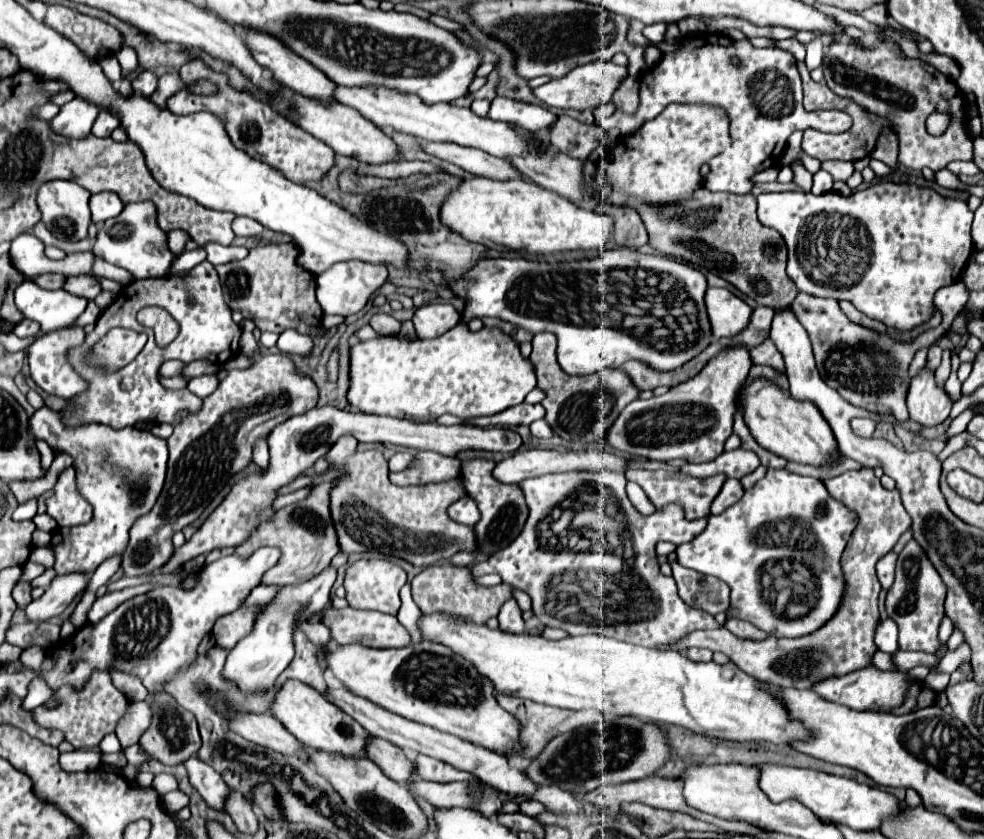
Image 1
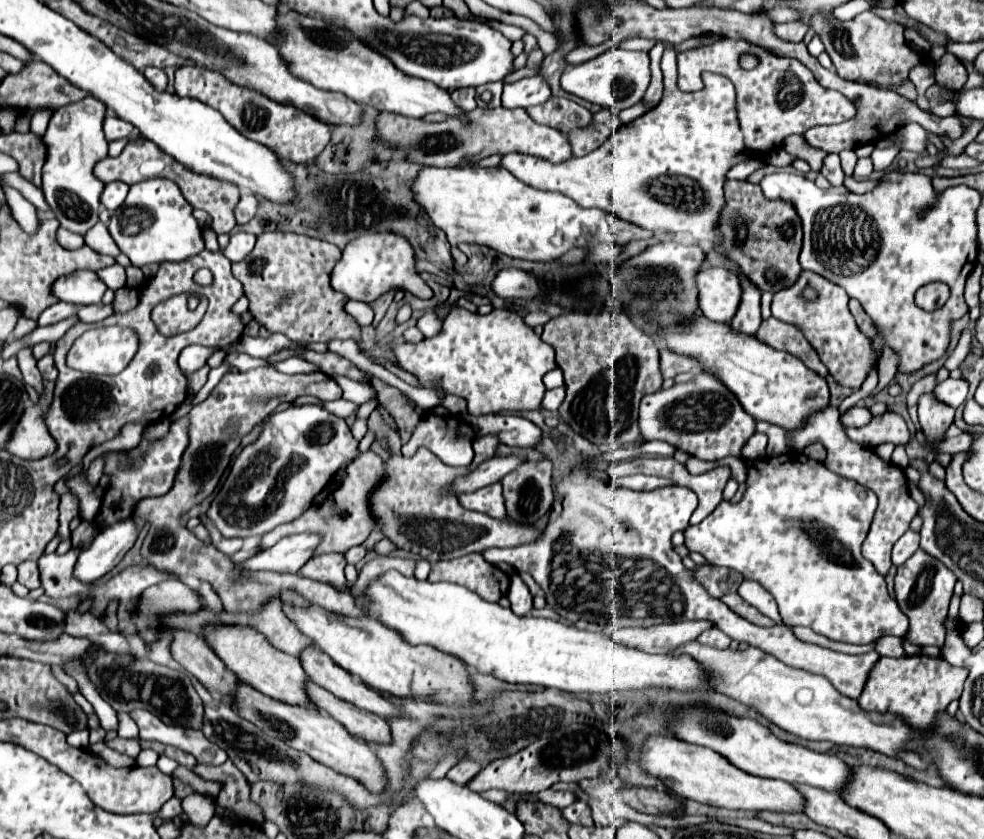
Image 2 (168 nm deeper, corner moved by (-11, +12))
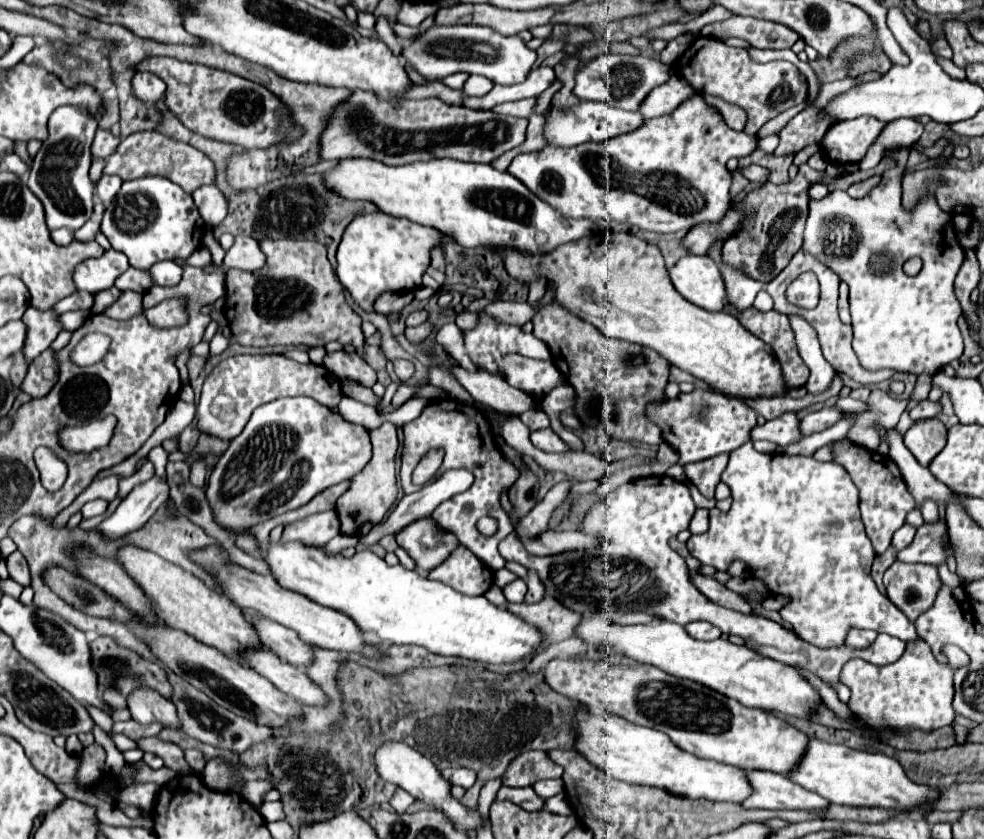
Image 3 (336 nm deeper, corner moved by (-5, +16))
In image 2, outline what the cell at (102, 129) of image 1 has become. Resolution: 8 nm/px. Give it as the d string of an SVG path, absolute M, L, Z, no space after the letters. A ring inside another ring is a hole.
M107 116L107 118L105 118L105 126L103 126L103 130L105 130L105 138L111 142L111 140L117 140L117 138L129 136L129 132L133 130L133 124L123 122L123 120L119 120L119 118L111 118L111 116Z

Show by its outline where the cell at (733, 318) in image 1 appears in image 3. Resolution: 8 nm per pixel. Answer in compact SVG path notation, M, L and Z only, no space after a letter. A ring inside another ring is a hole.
M687 254L667 268L675 290L689 302L719 312L725 306L725 284L715 260Z

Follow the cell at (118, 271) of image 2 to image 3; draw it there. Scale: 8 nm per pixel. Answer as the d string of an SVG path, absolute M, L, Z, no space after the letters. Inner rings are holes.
M129 268L125 274L121 274L115 282L119 290L133 290L133 292L147 292L153 286L153 280L149 276L149 270L141 272L137 268Z

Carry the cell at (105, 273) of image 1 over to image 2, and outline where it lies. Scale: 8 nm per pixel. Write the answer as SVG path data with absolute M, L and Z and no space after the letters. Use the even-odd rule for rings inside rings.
M97 222L97 224L85 234L85 244L87 244L89 248L93 248L95 252L107 254L107 256L113 256L113 258L117 258L117 256L121 254L119 246L117 246L115 240L111 238L111 234L109 234L109 230L107 230L107 226L105 226L103 222Z

